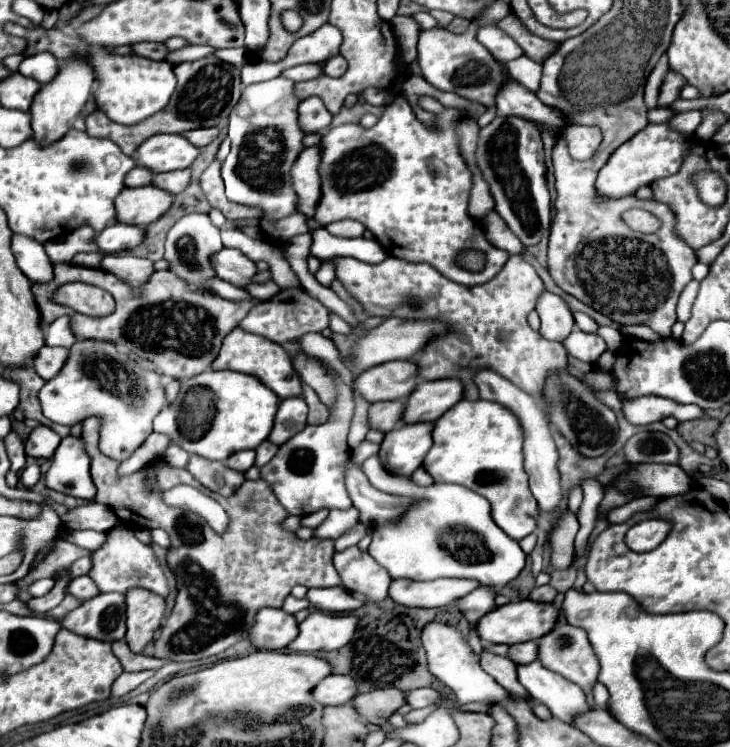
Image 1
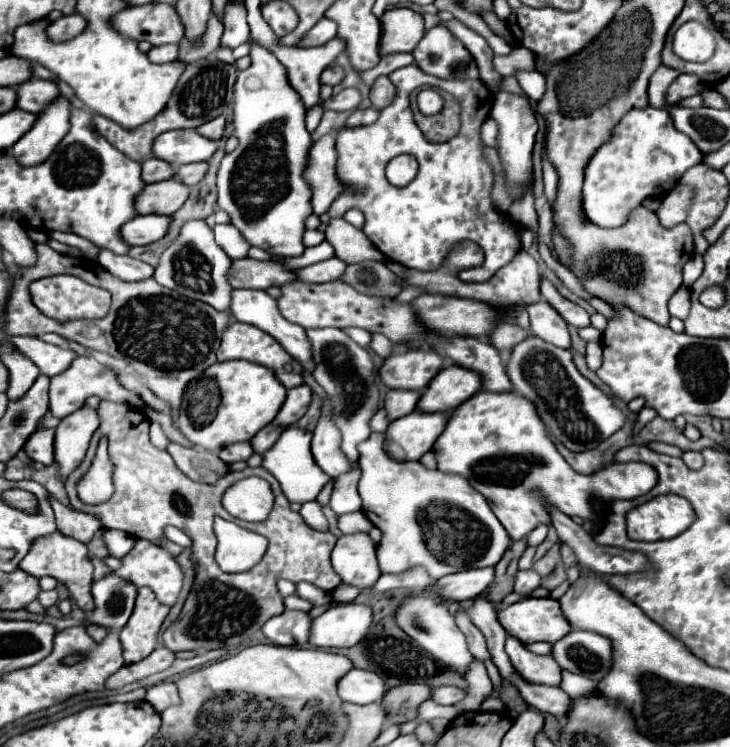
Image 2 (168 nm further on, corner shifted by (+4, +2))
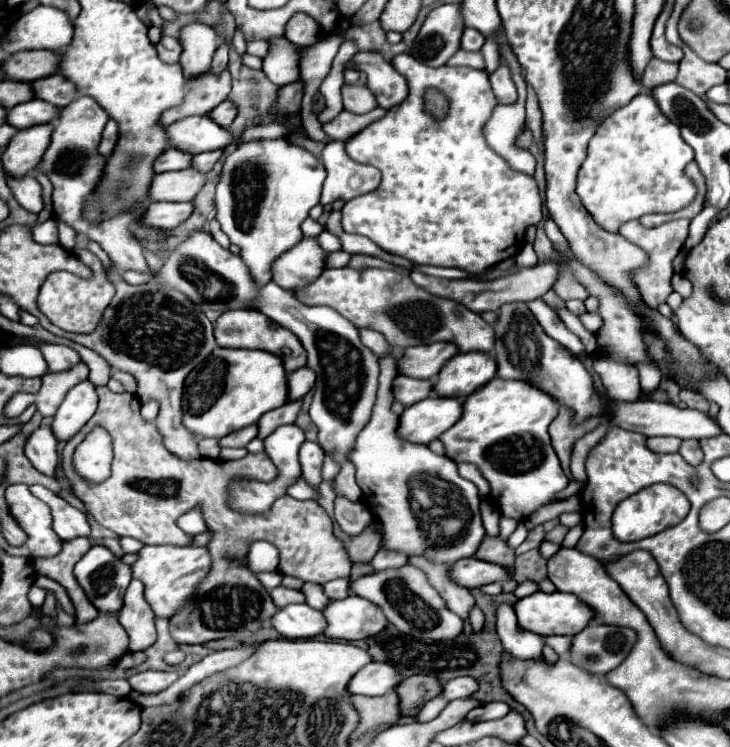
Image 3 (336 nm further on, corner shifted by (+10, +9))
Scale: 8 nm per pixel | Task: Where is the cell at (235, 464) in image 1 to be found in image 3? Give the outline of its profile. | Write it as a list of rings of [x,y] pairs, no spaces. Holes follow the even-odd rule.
[[[246,426],[246,428],[242,428],[242,430],[236,430],[236,432],[232,432],[232,434],[224,436],[224,438],[220,438],[220,446],[222,446],[222,448],[242,448],[242,446],[246,446],[252,438],[256,438],[256,434],[258,434],[256,426]]]

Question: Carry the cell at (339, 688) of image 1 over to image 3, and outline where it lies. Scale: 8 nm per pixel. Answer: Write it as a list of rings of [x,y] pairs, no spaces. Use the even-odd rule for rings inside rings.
[[[370,662],[360,668],[348,684],[348,692],[364,696],[382,696],[398,684],[396,670],[386,662]]]

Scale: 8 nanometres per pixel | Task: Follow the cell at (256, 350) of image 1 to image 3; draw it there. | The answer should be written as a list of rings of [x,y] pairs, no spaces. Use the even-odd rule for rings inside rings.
[[[230,310],[224,312],[214,326],[216,344],[222,348],[248,348],[248,350],[266,350],[278,356],[286,368],[286,372],[294,372],[306,364],[306,352],[300,340],[286,328],[274,324],[258,310]]]

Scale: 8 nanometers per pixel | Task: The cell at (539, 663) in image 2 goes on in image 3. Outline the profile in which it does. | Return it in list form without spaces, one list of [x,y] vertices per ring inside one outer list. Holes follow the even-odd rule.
[[[502,604],[496,612],[496,632],[502,640],[504,650],[518,660],[544,660],[542,636],[522,630],[516,622],[514,610],[508,604]]]

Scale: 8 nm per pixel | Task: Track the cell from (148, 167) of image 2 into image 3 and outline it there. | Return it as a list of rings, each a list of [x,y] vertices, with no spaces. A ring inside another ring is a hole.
[[[168,148],[166,152],[162,152],[162,156],[158,156],[158,160],[154,162],[154,170],[156,172],[168,172],[168,170],[184,170],[190,166],[192,154],[186,154],[182,150],[176,148]]]

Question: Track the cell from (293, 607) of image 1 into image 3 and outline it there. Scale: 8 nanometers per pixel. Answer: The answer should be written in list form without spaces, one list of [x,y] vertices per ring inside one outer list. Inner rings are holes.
[[[284,586],[274,588],[270,592],[270,596],[272,596],[272,600],[274,600],[274,604],[278,608],[284,608],[284,606],[288,606],[292,602],[304,602],[304,594],[300,590],[292,590],[292,588],[284,588]]]

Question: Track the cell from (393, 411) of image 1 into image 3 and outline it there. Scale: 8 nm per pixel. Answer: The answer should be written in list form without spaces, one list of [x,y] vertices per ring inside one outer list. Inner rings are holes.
[[[396,376],[394,384],[392,384],[392,394],[394,394],[396,402],[400,402],[404,406],[412,406],[432,394],[432,382],[416,380],[416,378],[408,378],[408,376]]]

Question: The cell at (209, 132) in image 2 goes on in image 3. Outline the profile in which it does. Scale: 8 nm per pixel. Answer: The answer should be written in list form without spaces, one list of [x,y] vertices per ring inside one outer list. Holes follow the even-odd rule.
[[[224,100],[222,104],[218,104],[210,114],[208,114],[214,122],[218,122],[222,128],[228,128],[236,116],[236,106],[228,100]]]

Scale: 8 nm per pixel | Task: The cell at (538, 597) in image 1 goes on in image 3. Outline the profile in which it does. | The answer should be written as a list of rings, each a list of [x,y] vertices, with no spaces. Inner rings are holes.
[[[486,536],[482,546],[480,546],[480,550],[476,552],[476,558],[486,560],[486,562],[494,562],[498,566],[504,566],[504,568],[508,568],[510,574],[514,574],[516,554],[514,554],[514,550],[502,538]]]

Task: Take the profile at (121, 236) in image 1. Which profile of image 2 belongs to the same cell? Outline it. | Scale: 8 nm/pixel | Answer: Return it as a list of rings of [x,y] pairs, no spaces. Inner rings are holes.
[[[138,215],[124,225],[124,241],[130,245],[148,245],[162,239],[172,223],[170,215]]]

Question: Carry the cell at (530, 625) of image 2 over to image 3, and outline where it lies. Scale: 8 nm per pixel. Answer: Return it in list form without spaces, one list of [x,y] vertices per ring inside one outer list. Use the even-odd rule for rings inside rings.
[[[534,592],[526,598],[520,598],[514,604],[514,612],[518,618],[518,626],[530,632],[536,632],[540,636],[550,636],[550,634],[564,634],[564,636],[572,636],[574,632],[580,632],[590,620],[592,620],[592,610],[580,602],[576,596],[572,594],[564,594],[564,592]]]

